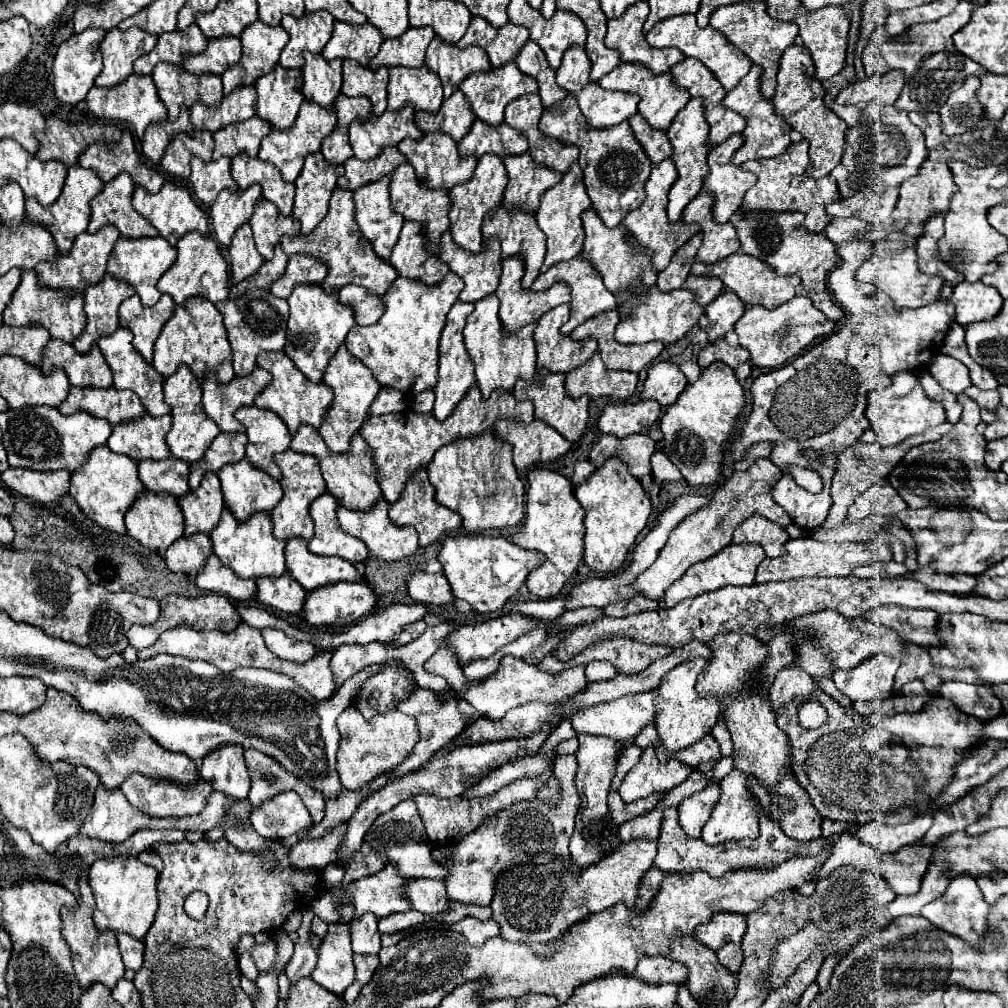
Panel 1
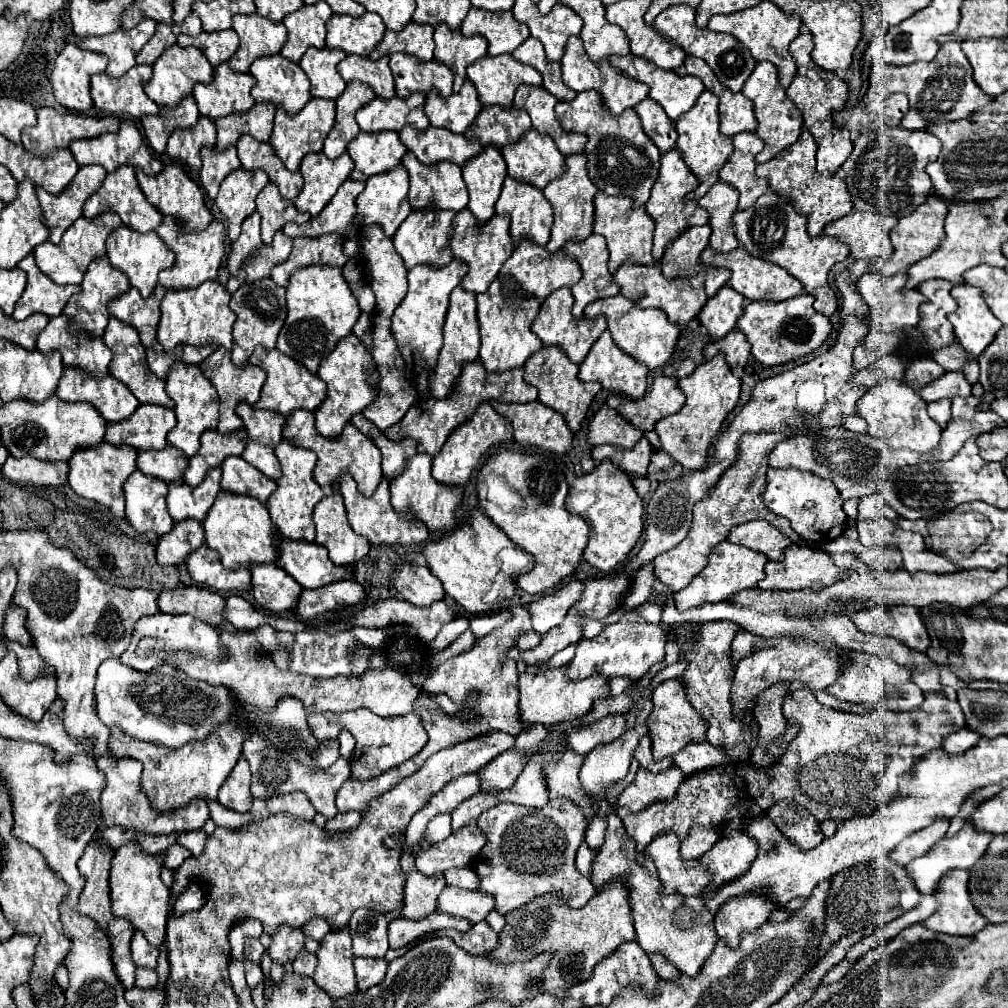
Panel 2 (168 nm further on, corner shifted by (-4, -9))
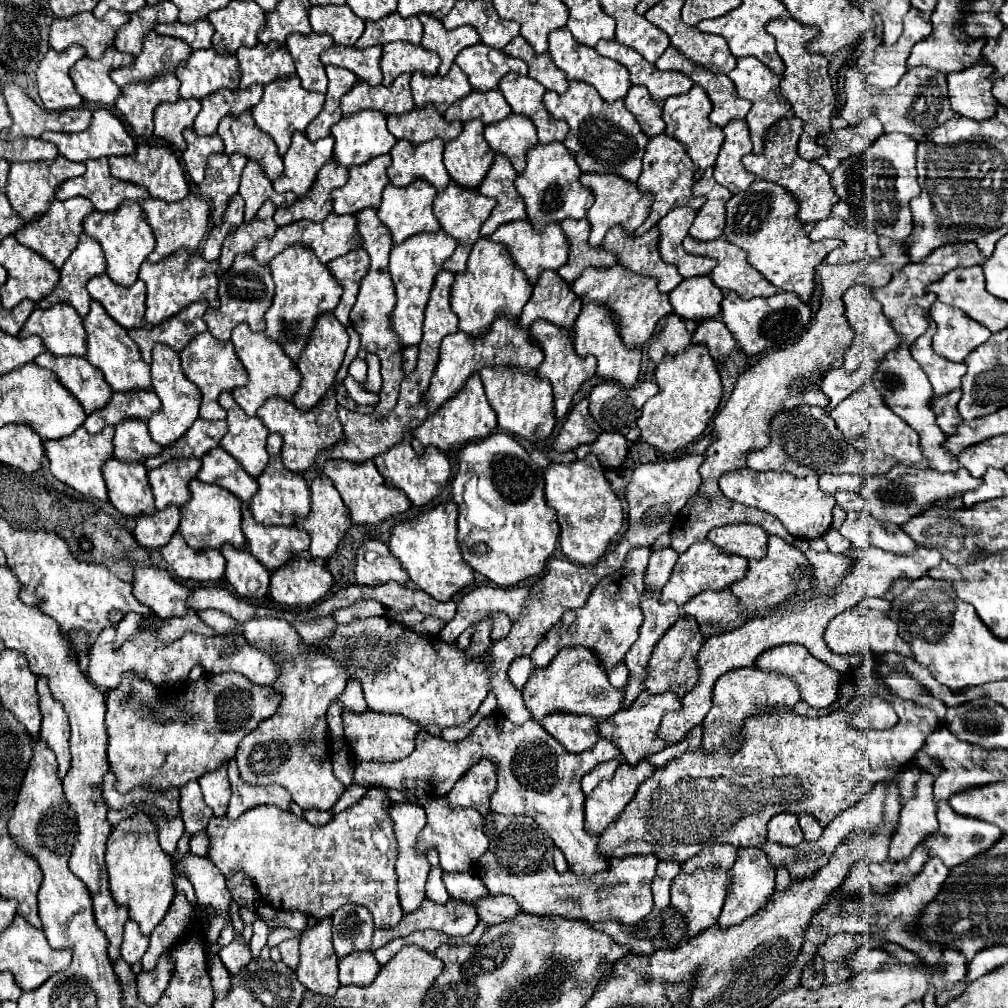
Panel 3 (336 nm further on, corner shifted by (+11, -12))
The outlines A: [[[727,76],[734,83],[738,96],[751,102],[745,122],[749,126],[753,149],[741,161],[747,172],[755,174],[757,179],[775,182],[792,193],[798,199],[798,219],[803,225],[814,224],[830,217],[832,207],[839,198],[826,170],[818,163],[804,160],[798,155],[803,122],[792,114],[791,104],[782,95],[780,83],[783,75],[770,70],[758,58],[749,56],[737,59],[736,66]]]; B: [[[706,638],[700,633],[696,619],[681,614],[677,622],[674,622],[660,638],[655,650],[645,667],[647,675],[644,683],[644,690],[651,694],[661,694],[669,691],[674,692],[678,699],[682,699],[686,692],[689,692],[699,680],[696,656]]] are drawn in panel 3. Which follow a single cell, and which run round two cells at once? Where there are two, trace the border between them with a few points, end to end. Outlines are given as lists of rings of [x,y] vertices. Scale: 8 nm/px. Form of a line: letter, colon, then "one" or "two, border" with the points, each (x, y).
A: two, border (791, 114), (778, 119), (763, 134), (761, 150), (752, 153)
B: one

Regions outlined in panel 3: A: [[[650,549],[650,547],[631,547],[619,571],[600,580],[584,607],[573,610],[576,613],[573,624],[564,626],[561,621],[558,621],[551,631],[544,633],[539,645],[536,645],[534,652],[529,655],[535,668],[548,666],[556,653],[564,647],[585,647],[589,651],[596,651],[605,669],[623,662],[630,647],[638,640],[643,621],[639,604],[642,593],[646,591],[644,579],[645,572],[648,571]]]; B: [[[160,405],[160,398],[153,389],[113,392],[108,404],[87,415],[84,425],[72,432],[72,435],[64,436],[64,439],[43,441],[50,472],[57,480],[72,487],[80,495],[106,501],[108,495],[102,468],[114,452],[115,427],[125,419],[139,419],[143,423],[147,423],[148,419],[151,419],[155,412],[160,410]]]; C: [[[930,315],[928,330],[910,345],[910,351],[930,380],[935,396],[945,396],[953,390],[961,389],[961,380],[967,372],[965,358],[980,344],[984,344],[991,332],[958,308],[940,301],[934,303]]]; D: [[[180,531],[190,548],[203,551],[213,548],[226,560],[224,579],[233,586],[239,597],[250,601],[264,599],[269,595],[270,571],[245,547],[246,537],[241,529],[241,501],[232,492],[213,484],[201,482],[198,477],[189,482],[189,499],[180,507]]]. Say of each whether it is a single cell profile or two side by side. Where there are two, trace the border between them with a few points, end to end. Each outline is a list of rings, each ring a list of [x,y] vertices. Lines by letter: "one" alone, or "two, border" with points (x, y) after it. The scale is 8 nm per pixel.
A: one
B: two, border (83, 425), (90, 434), (100, 431), (107, 425), (114, 427)
C: two, border (930, 319), (936, 327), (931, 338), (931, 347), (948, 360), (964, 363)
D: two, border (244, 547), (236, 547), (226, 542), (219, 550)

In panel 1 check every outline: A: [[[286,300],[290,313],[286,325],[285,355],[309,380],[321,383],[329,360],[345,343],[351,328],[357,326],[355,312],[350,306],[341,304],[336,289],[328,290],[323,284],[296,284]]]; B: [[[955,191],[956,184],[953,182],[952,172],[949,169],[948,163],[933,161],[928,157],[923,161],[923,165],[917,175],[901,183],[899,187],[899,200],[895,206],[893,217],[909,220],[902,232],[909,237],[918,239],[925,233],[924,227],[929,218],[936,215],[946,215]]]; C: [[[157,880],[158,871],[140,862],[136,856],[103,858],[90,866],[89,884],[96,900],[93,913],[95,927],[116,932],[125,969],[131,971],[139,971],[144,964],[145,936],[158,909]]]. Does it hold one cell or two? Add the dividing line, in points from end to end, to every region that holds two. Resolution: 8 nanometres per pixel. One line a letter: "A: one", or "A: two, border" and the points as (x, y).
A: one
B: one
C: two, border (116, 933), (122, 931), (144, 941)

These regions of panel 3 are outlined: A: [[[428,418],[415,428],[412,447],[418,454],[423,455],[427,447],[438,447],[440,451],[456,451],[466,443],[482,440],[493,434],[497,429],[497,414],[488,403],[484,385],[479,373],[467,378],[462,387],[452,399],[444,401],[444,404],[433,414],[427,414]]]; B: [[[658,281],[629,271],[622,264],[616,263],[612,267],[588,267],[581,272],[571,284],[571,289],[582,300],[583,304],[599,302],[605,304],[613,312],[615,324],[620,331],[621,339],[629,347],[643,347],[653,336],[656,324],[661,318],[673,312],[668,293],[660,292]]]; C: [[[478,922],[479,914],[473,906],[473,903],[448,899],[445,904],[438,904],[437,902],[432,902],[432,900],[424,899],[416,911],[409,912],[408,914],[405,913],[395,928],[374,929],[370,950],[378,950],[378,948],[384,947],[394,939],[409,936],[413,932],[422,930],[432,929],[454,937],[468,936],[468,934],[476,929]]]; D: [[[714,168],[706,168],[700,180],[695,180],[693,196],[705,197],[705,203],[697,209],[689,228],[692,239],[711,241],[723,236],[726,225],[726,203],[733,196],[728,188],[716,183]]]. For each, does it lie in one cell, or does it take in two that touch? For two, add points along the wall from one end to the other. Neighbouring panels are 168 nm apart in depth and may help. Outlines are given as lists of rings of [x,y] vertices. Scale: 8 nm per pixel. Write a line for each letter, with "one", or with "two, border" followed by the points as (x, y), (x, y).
A: one
B: one
C: one
D: one

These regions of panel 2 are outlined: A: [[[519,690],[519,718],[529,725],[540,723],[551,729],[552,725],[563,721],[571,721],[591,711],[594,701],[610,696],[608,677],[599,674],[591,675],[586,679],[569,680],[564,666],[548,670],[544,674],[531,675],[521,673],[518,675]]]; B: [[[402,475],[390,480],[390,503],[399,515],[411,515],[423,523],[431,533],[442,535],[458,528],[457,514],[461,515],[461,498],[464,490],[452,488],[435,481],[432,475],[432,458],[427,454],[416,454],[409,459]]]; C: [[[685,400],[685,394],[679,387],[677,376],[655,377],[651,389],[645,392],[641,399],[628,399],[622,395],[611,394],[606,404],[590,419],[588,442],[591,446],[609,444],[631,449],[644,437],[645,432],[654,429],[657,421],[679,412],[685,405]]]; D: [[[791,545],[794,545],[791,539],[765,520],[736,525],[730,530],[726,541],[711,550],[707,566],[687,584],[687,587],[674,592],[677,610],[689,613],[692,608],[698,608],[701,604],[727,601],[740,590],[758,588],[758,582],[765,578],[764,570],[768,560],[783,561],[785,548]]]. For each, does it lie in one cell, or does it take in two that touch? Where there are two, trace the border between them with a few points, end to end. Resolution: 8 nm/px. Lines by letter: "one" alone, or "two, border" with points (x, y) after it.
A: one
B: one
C: two, border (605, 404), (608, 404), (634, 425), (646, 431)
D: two, border (726, 541), (728, 540), (735, 544), (758, 550), (768, 559)

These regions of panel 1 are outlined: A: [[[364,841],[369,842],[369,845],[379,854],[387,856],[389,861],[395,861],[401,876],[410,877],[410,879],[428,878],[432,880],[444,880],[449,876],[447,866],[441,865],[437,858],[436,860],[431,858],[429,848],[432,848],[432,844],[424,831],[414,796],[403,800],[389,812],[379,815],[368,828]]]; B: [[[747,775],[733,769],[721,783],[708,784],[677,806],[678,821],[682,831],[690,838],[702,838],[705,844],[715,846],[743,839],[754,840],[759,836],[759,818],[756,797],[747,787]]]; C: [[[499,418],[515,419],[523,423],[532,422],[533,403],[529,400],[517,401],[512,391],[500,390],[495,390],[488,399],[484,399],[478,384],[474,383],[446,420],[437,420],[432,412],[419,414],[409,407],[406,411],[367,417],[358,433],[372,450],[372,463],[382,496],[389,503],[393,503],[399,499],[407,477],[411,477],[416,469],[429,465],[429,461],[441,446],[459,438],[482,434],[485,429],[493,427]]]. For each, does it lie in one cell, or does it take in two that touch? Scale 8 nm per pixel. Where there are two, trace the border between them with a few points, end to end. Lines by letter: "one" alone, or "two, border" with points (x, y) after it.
A: one
B: two, border (720, 783), (719, 799), (706, 819), (700, 837)
C: one

